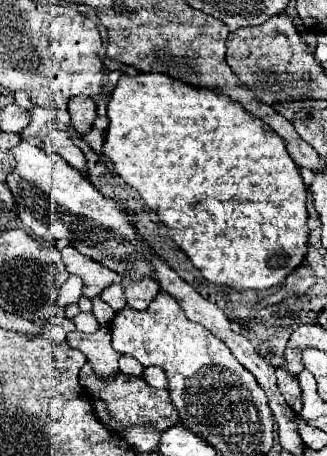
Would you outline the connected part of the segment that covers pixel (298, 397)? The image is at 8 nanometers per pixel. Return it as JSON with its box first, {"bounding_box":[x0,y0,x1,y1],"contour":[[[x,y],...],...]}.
{"bounding_box":[276,367,302,413],"contour":[[[280,367],[276,369],[276,375],[278,375],[280,393],[286,397],[288,405],[290,405],[296,413],[300,413],[300,411],[302,411],[302,389],[300,389],[300,385],[298,385],[290,375],[286,375],[284,369],[280,369]]]}

